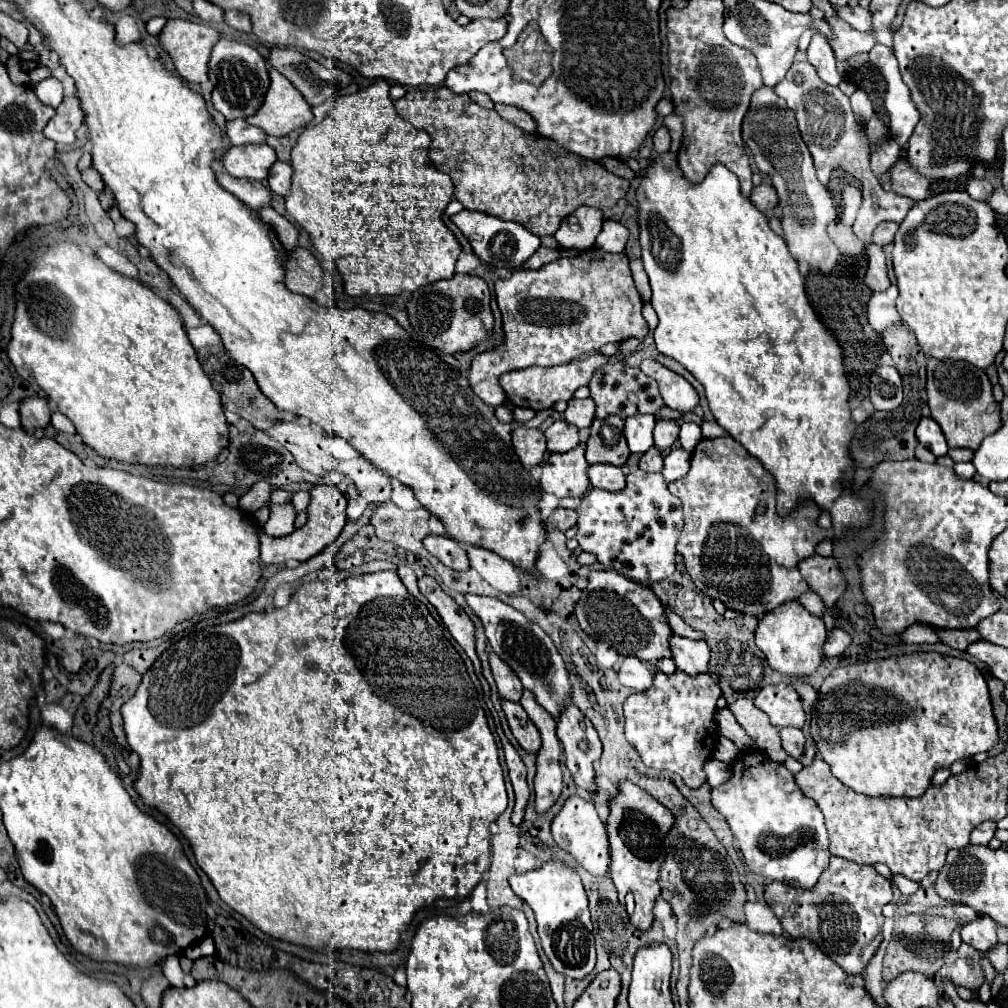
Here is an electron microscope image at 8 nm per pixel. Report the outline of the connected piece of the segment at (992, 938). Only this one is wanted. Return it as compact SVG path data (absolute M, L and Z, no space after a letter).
M978 915L978 919L962 925L962 941L970 947L986 953L990 947L996 945L996 923L986 915Z

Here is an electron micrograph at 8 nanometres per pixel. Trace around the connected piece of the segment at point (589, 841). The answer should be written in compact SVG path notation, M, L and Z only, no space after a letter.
M570 797L566 799L564 807L552 821L552 837L560 849L570 853L590 875L606 877L610 867L610 847L608 847L608 833L604 823L600 821L594 803L584 801L582 797Z

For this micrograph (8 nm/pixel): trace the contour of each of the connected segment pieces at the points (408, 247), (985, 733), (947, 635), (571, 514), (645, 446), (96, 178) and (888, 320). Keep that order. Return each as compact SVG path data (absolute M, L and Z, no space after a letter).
M376 81L372 83L368 89L354 93L354 95L342 95L336 99L332 111L326 115L326 119L316 125L316 127L308 127L302 131L302 135L298 137L296 147L292 149L292 167L294 167L294 177L292 177L292 189L286 197L286 211L290 217L296 219L296 223L300 223L308 233L310 239L314 243L314 247L322 253L322 257L326 261L334 261L342 279L344 279L344 291L352 297L356 295L400 295L400 293L414 293L420 287L426 287L434 281L440 279L450 279L454 275L454 263L462 251L462 245L458 243L458 239L454 237L454 233L446 227L446 223L442 221L444 209L450 203L452 195L454 195L454 183L450 179L450 175L444 175L442 171L438 171L432 161L428 159L428 147L430 147L430 137L426 131L418 131L414 129L410 123L404 123L394 109L394 103L388 95L390 85L386 81Z
M918 651L880 661L844 665L834 669L818 691L816 713L832 717L812 717L810 735L832 773L850 789L864 795L916 797L926 791L936 769L950 767L958 759L990 751L998 743L998 723L992 713L990 691L980 669L966 661L940 653Z
M938 629L938 635L940 635L940 641L954 647L954 649L966 649L970 643L978 641L978 633L974 629Z
M558 507L558 509L554 511L554 515L546 521L546 525L550 525L550 527L554 527L554 529L558 529L558 531L562 531L562 533L564 533L564 531L568 531L568 529L576 523L576 519L578 519L576 511Z
M632 415L624 419L624 435L632 453L644 455L652 447L654 419L654 415Z
M92 167L86 169L86 171L82 171L82 179L84 179L84 183L86 183L90 189L94 189L96 193L102 193L102 191L104 191L104 183L102 183L100 175L98 175Z
M892 285L884 293L874 293L868 303L868 319L874 331L884 333L888 327L902 325L900 317L896 313L896 299L898 299L898 289Z

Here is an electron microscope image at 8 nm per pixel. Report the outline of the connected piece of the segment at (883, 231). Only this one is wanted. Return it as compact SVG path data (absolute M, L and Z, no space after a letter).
M880 223L878 227L876 227L876 231L874 231L874 243L876 245L880 245L880 247L886 247L886 245L890 245L892 243L892 239L894 239L894 233L898 231L898 227L896 227L896 223Z

